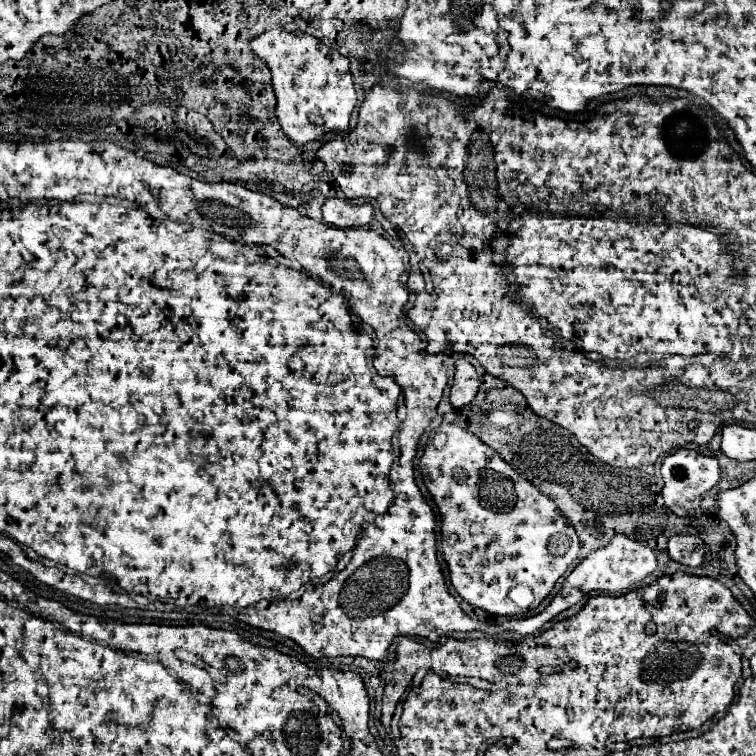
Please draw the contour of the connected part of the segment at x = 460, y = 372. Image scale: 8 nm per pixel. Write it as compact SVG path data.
M466 360L456 362L456 374L454 374L454 384L450 388L450 404L454 408L462 408L474 400L478 394L478 374L472 364Z

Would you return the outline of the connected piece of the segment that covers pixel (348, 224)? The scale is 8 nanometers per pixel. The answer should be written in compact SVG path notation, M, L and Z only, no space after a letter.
M328 198L324 202L324 222L338 228L362 228L372 220L370 204L350 204L348 200Z

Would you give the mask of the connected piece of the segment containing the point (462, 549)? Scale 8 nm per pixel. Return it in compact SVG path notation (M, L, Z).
M456 424L439 427L427 444L424 456L420 458L420 468L424 474L424 484L440 510L442 536L458 536L456 544L444 552L456 592L468 604L490 614L520 616L528 610L534 610L552 592L556 580L566 572L580 552L578 536L556 504L538 492L538 488L534 488L508 462L504 462L496 450Z

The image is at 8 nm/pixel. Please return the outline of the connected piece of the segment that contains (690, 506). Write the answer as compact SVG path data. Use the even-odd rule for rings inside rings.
M678 450L664 458L662 462L662 478L664 478L664 502L676 516L692 516L700 508L702 496L718 484L720 480L720 466L718 460L712 456L704 456L696 450Z

